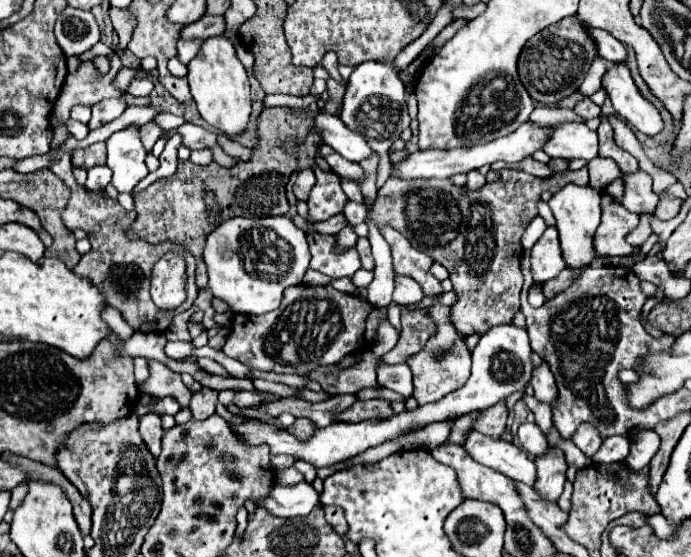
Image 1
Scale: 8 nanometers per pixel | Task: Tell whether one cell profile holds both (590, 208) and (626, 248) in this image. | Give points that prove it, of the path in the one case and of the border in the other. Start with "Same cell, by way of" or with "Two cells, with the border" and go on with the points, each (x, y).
Two cells, with the border (597, 256), (593, 248), (593, 238), (595, 235), (595, 230), (601, 223), (601, 194), (603, 192)

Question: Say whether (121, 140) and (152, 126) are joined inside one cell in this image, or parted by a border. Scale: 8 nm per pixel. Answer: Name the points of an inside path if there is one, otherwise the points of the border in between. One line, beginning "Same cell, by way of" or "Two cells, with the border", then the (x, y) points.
Two cells, with the border (141, 126), (139, 136), (141, 137), (143, 146), (146, 148), (146, 151), (149, 152)

